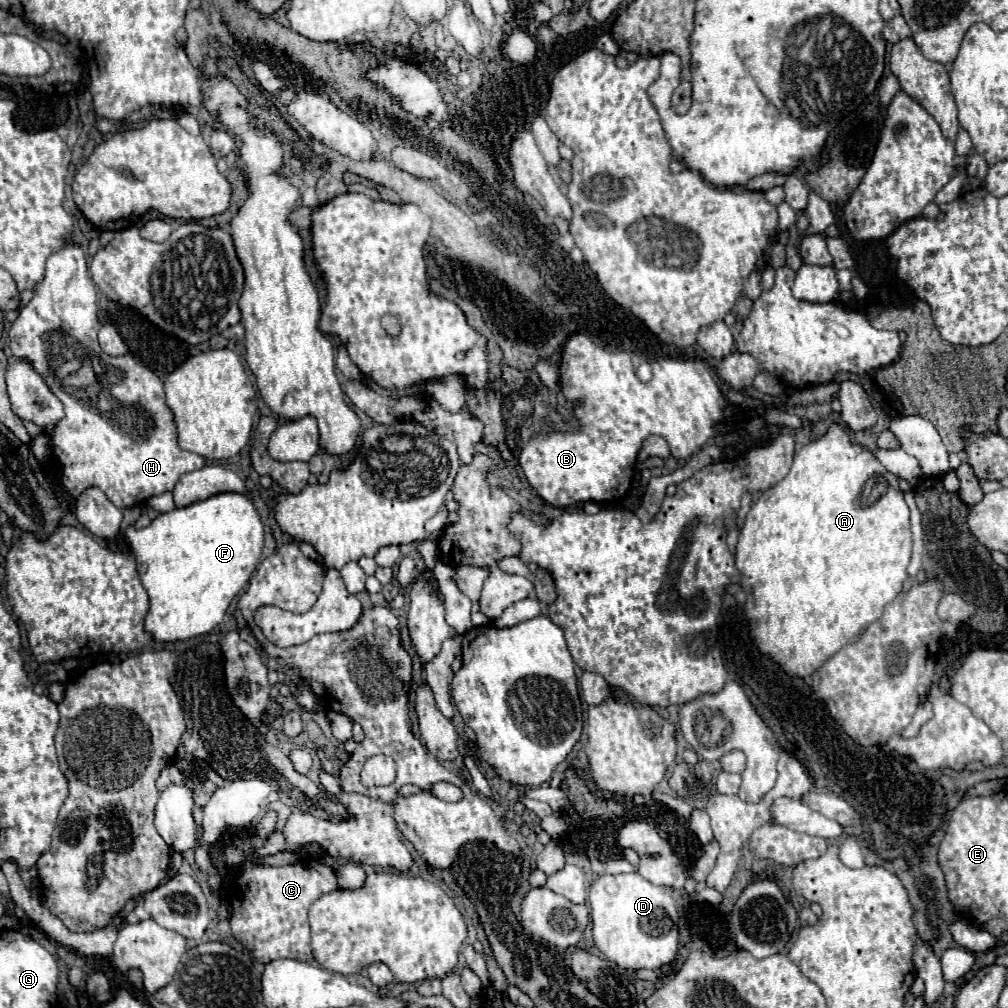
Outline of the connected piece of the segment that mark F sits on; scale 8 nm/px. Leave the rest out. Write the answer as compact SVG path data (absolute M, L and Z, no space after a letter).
M220 493L206 501L160 513L148 527L128 527L124 535L136 553L140 581L150 597L150 609L144 617L144 631L158 643L186 641L212 631L224 619L232 599L250 581L264 545L264 525L260 515L250 497L240 493Z

